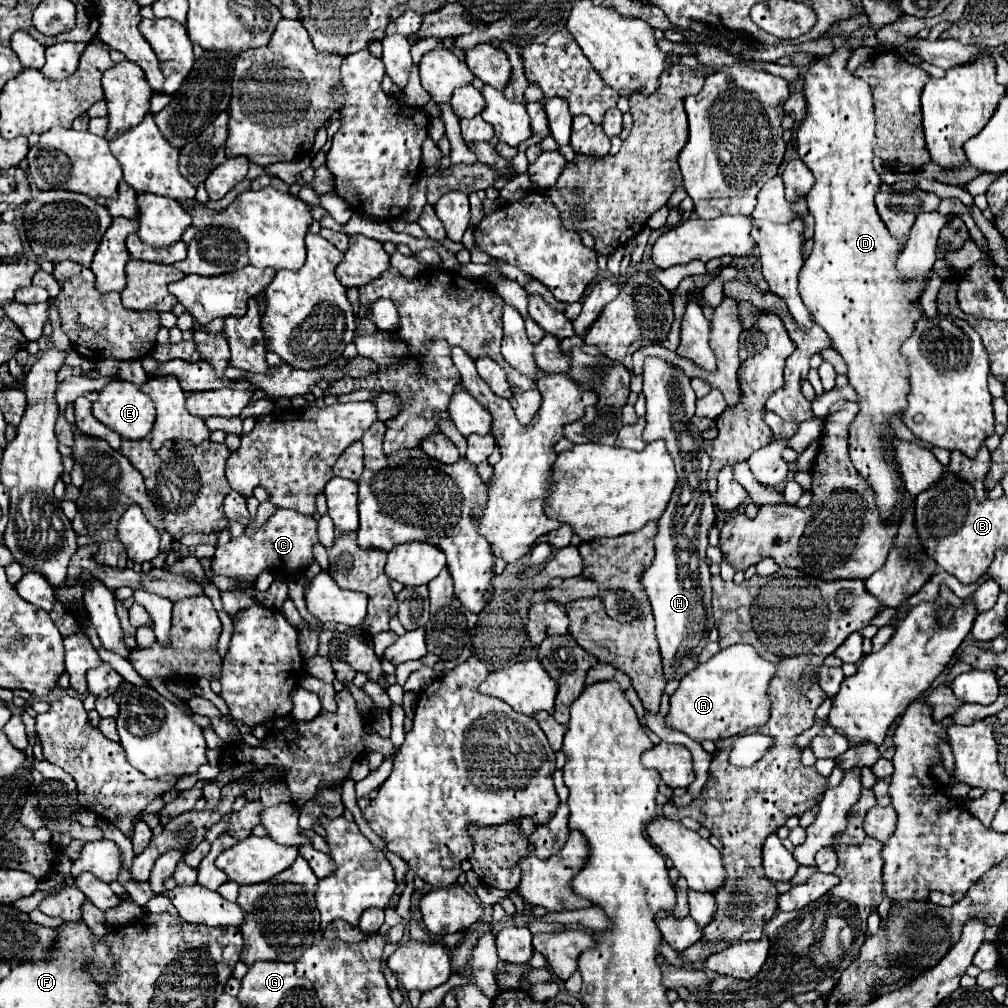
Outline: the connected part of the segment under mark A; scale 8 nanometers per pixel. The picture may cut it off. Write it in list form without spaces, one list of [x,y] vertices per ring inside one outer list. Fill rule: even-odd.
[[[734,644],[720,650],[706,664],[696,666],[680,680],[680,686],[670,696],[666,726],[688,734],[696,742],[716,742],[720,738],[730,738],[738,732],[764,726],[770,718],[766,688],[774,674],[776,666],[762,660],[748,644]]]

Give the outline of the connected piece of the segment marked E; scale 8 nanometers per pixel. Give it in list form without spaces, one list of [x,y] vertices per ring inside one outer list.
[[[112,380],[108,382],[108,386],[104,386],[104,390],[100,390],[98,400],[92,404],[92,414],[110,430],[118,432],[122,438],[128,440],[148,438],[154,426],[154,404],[150,402],[150,398],[144,392],[140,392],[136,384],[122,382],[122,380]]]

